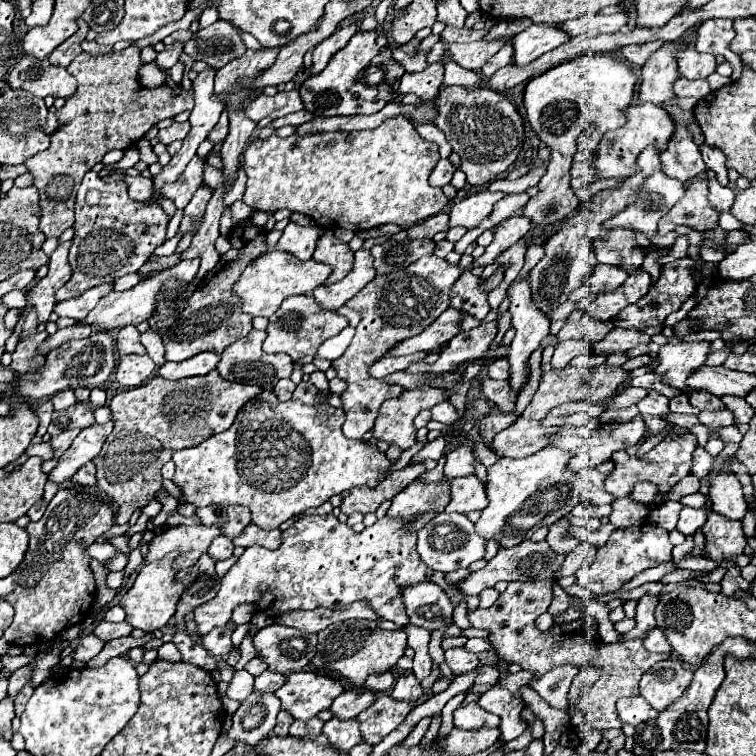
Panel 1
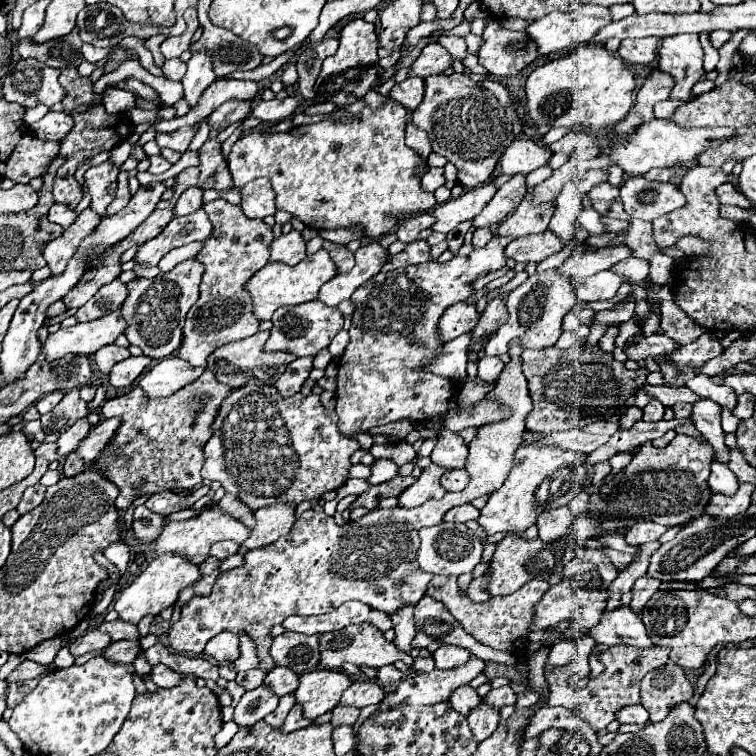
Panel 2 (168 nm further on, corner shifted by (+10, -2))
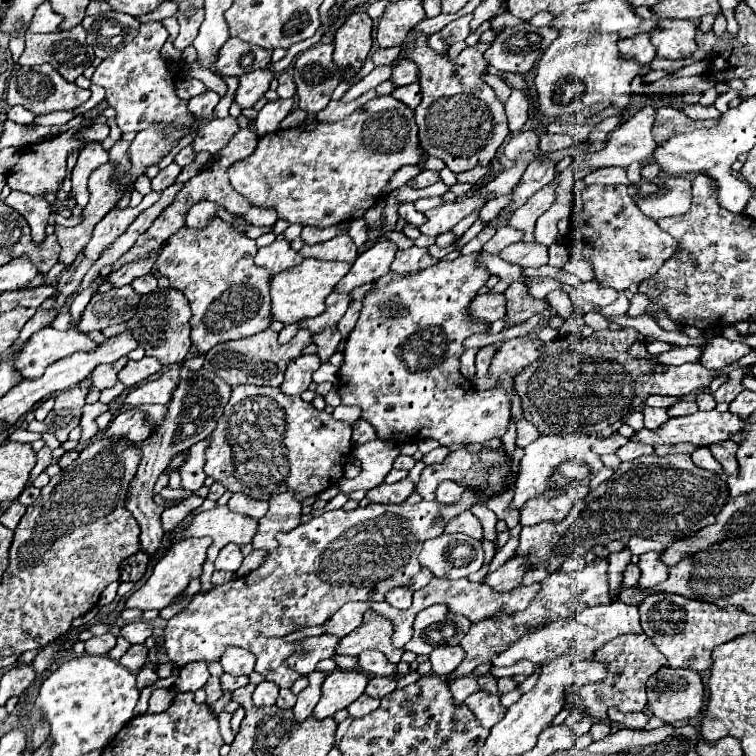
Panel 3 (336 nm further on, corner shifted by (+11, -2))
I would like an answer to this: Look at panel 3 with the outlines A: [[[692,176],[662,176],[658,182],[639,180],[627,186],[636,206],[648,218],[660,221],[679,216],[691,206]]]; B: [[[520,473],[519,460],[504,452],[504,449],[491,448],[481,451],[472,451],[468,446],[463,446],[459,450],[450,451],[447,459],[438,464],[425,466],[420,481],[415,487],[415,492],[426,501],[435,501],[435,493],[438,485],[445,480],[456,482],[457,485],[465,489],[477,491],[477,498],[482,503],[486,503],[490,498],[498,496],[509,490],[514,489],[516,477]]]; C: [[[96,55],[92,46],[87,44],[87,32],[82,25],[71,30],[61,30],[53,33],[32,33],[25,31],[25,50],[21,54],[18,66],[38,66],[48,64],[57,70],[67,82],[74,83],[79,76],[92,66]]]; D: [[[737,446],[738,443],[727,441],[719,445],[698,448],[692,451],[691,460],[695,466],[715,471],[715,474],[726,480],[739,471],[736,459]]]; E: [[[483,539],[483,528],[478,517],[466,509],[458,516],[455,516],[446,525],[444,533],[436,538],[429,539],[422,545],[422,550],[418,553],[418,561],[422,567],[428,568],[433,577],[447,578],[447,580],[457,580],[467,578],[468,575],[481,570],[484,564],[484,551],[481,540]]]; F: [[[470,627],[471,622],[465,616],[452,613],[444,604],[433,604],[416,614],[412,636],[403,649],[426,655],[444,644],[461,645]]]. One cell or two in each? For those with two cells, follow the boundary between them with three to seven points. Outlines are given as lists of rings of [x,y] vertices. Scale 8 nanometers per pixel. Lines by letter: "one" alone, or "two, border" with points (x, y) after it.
A: one
B: one
C: one
D: two, border (709, 447), (711, 455), (727, 476)
E: two, border (444, 533), (461, 532), (480, 541)
F: one

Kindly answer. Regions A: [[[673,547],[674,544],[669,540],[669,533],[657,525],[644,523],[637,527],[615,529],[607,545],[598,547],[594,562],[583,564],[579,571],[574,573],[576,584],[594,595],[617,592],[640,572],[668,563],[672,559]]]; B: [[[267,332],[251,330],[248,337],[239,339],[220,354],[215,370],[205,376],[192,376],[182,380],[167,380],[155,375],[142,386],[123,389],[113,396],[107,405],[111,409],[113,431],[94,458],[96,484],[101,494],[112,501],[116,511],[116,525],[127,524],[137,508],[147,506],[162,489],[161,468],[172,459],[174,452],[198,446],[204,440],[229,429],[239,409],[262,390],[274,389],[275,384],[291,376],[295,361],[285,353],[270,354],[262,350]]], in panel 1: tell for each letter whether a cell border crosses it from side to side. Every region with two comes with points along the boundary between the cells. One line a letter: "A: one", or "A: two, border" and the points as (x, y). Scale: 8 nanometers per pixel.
A: one
B: two, border (216, 369), (228, 381), (254, 384), (262, 389)

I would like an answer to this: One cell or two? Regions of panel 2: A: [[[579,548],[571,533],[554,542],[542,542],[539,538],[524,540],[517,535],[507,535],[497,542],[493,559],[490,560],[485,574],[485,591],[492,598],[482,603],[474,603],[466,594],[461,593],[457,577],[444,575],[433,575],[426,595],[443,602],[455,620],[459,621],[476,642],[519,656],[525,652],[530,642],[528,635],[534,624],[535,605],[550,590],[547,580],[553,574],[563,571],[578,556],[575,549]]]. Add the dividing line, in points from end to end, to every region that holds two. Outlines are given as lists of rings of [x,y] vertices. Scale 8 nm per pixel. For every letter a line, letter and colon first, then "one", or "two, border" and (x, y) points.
A: two, border (546, 581), (538, 578), (529, 579), (508, 594), (494, 595), (492, 597)

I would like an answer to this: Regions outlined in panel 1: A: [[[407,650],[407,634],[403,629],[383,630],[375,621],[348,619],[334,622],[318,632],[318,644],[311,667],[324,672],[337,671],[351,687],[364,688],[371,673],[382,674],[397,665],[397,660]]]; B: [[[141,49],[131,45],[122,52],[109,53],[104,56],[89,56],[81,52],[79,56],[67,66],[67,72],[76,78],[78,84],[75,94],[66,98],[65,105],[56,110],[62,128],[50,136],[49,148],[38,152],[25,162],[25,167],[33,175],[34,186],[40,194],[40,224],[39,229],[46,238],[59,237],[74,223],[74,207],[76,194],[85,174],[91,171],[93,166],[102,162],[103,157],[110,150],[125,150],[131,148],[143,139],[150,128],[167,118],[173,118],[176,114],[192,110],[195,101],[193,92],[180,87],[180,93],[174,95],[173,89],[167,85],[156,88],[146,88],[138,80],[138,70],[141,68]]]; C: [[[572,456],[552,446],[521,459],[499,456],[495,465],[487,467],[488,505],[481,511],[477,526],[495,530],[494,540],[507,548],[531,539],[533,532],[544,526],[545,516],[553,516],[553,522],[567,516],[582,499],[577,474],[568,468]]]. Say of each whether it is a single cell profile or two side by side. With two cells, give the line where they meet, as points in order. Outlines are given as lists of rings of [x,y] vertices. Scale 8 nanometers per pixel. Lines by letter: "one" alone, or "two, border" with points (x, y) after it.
A: one
B: one
C: one

